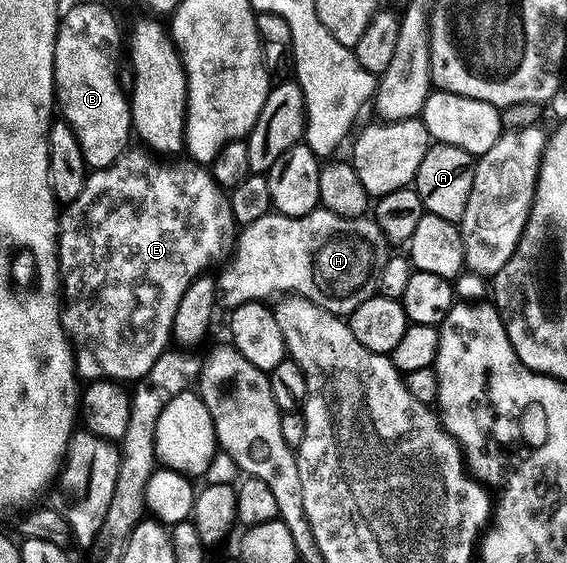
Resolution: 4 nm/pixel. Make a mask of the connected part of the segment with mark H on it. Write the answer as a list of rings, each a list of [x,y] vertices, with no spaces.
[[[322,206],[307,216],[262,216],[257,218],[257,222],[246,225],[238,235],[235,256],[238,256],[241,262],[229,268],[224,267],[224,272],[217,276],[218,303],[222,307],[224,304],[224,309],[230,310],[241,306],[247,300],[266,301],[267,296],[273,295],[274,292],[296,292],[297,295],[312,300],[312,305],[326,308],[328,312],[349,314],[355,309],[356,297],[368,291],[366,288],[370,280],[372,283],[373,269],[376,267],[375,243],[380,243],[380,240],[379,228],[375,225],[374,219],[341,218]]]

